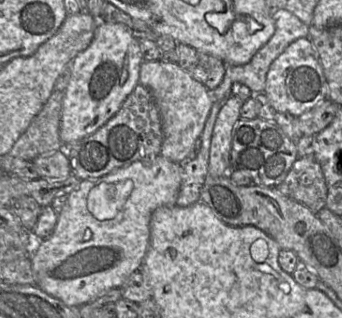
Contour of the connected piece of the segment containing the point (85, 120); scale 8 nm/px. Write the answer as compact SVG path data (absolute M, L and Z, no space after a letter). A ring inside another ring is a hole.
M99 19L92 42L72 61L71 78L64 91L61 112L60 139L64 146L93 134L119 111L125 98L139 84L140 67L143 61L139 39L126 25Z

